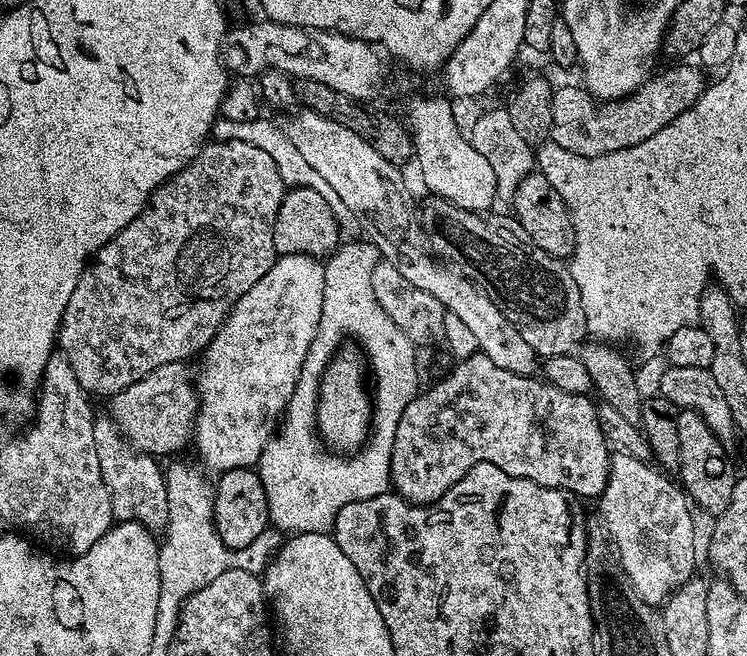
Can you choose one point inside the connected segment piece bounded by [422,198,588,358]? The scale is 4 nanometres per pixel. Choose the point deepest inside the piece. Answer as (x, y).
(531, 287)

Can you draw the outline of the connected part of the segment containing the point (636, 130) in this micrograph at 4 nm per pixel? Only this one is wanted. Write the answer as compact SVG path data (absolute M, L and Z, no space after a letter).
M676 62L673 68L668 68L665 72L657 71L630 95L620 100L600 103L593 100L588 89L583 86L575 88L568 84L565 88L557 87L552 93L550 106L550 139L562 146L562 150L570 150L579 156L601 156L603 152L617 152L623 148L638 146L696 104L706 87L703 76L705 73L699 67L696 68L691 68L688 62Z

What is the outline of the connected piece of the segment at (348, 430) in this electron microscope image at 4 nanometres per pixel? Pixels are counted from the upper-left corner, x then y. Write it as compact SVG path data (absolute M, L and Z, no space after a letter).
M341 347L324 369L320 392L316 396L316 431L323 447L336 454L359 452L372 423L372 398L366 387L366 360L355 347L348 347Z

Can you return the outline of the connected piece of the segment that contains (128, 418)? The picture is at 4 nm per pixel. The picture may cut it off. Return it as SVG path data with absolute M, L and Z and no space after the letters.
M184 362L158 366L158 370L146 374L146 378L138 378L126 390L118 390L107 401L107 411L117 428L132 441L132 447L163 458L178 451L187 440L189 443L196 408L188 367Z

